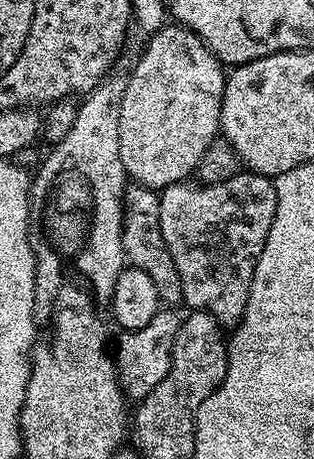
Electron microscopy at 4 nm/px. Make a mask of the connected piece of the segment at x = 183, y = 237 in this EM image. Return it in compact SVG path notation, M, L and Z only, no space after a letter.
M240 173L229 181L205 183L184 181L162 188L158 192L161 209L161 237L173 265L177 265L177 277L181 277L183 303L197 311L207 311L220 327L234 329L243 319L245 305L249 301L249 289L253 285L253 273L261 253L268 247L271 226L277 213L275 184L266 175Z

